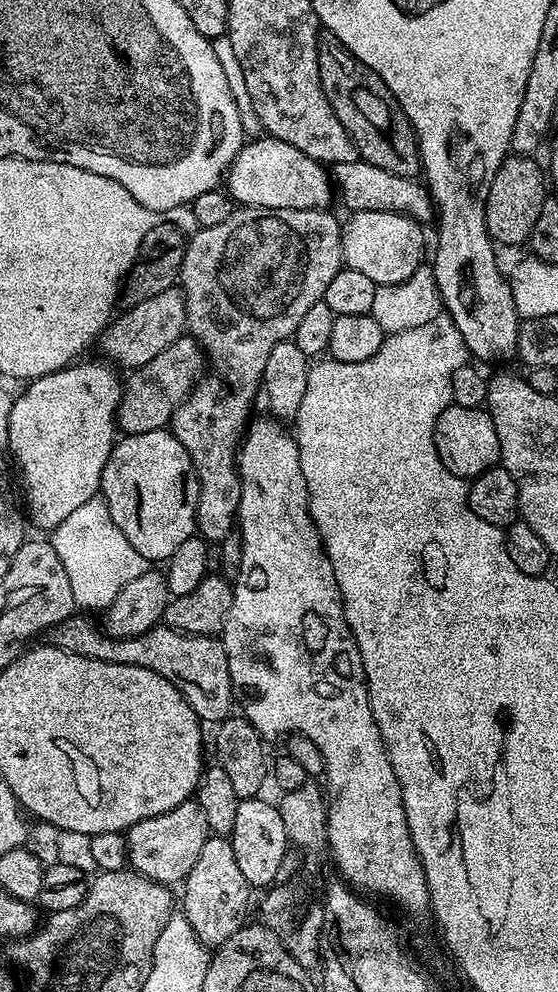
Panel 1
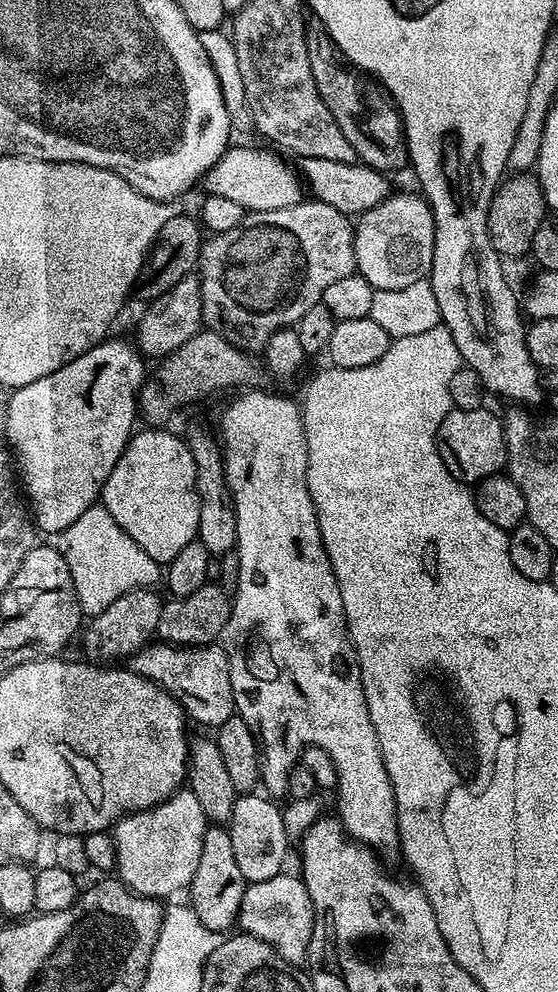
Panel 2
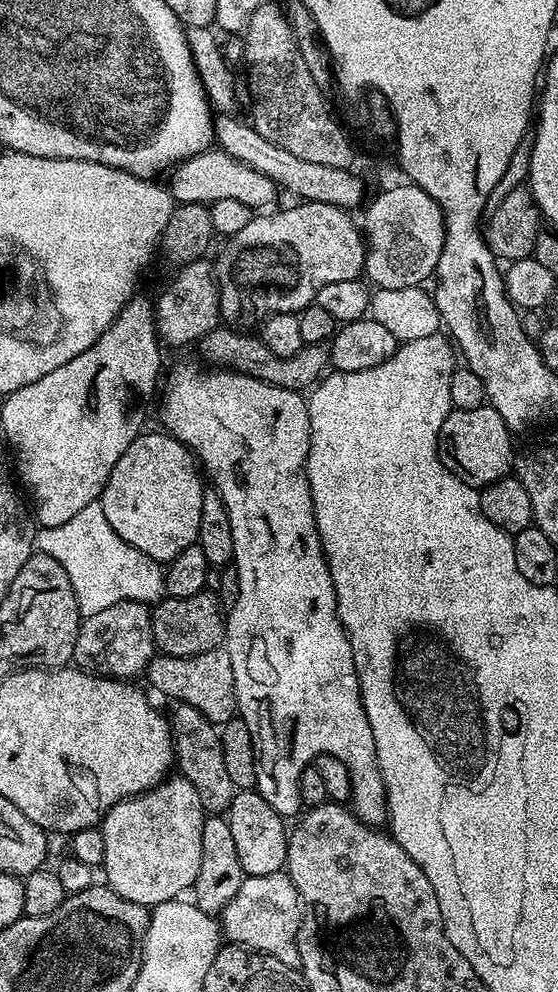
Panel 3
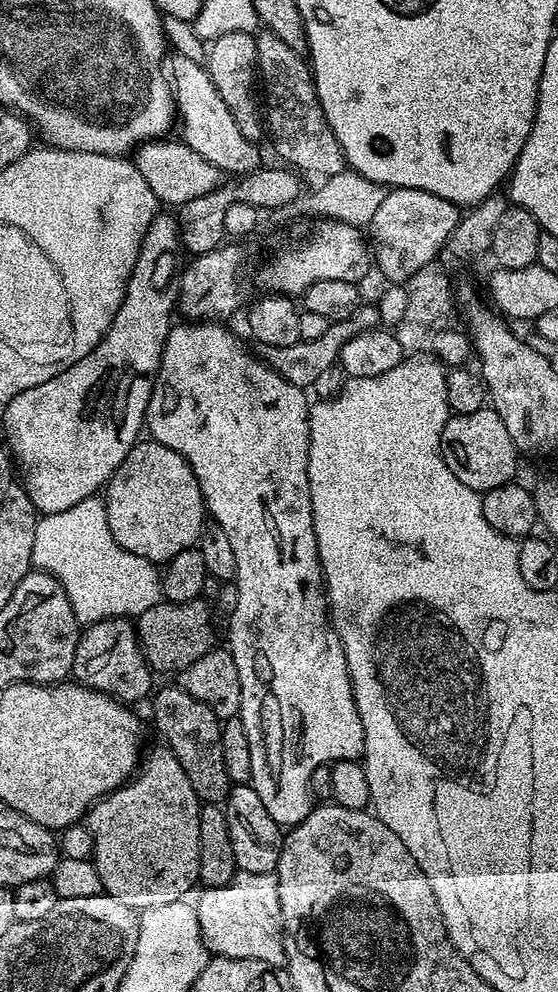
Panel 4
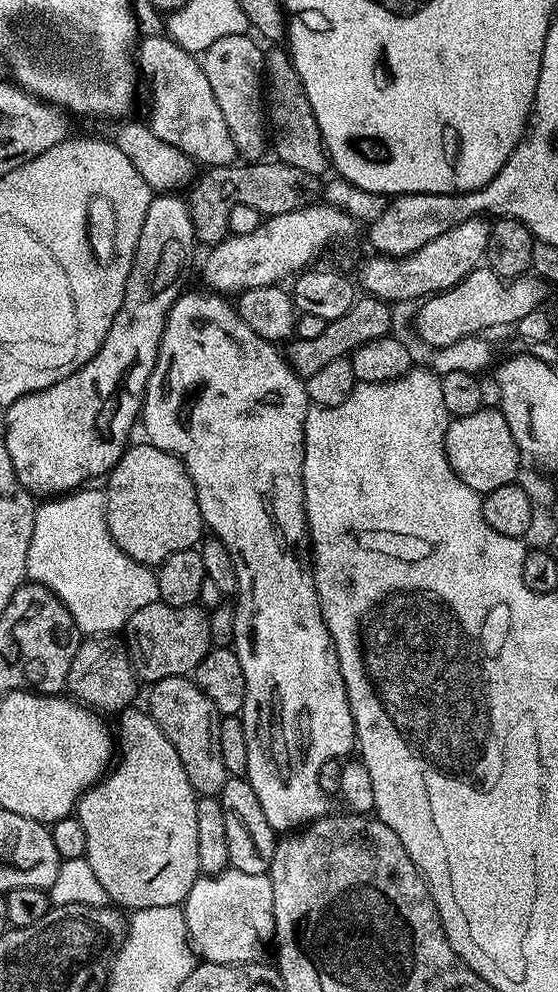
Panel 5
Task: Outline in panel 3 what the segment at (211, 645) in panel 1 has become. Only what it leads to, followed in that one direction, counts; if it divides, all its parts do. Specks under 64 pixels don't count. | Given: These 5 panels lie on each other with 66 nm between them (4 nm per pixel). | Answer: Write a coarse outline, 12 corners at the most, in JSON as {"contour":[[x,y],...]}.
{"contour":[[223,646],[157,654],[146,680],[223,726],[237,715]]}

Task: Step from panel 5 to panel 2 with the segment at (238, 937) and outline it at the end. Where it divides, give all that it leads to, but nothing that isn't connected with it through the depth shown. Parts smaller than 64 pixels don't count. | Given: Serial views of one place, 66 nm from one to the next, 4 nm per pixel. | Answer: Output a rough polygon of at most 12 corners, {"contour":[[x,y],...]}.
{"contour":[[299,875],[248,884],[239,927],[297,966],[314,926]]}

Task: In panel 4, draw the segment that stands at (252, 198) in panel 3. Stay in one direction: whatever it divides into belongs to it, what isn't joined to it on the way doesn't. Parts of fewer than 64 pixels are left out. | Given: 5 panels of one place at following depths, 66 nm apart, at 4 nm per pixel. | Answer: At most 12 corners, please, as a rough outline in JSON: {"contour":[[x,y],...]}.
{"contour":[[176,138],[139,145],[134,163],[161,205],[202,198],[220,169]]}

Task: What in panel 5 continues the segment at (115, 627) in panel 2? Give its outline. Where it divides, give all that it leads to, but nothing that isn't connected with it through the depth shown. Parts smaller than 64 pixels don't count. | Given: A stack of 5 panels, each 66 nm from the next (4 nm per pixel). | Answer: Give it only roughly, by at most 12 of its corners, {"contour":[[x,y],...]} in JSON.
{"contour":[[111,635],[85,639],[67,691],[97,713],[131,705],[138,681]]}

